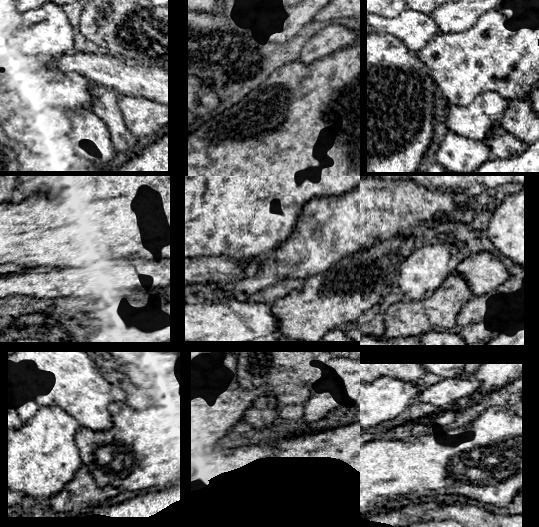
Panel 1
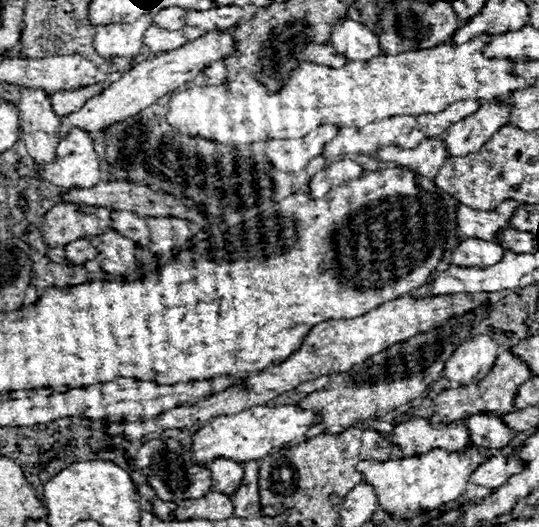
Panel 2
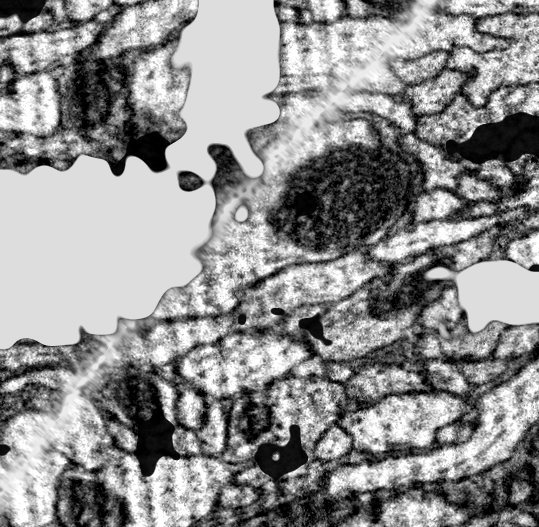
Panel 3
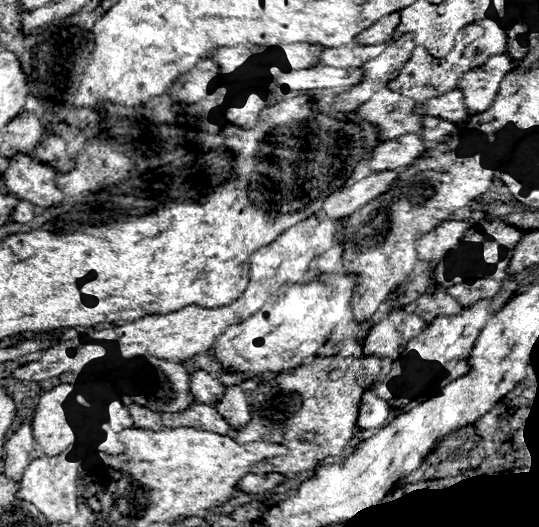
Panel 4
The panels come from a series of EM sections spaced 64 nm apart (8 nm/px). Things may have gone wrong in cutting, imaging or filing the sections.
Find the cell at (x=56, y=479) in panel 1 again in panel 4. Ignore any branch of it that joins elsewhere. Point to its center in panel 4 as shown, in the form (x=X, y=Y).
(x=49, y=482)

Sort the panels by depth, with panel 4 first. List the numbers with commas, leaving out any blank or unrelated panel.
4, 3, 2, 1

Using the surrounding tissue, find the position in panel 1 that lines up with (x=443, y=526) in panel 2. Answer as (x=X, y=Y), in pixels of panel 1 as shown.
(x=383, y=435)

